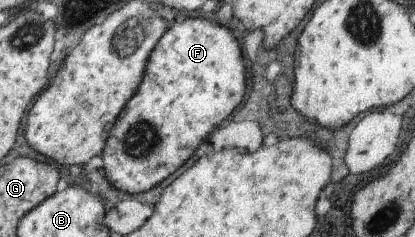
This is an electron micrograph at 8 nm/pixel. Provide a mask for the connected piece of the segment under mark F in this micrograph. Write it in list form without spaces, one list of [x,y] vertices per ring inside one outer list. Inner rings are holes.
[[[187,18],[179,24],[171,25],[171,28],[159,38],[159,44],[155,44],[153,52],[149,54],[143,80],[135,96],[127,100],[123,112],[111,126],[111,134],[107,136],[101,154],[105,180],[115,190],[129,194],[153,188],[163,178],[173,174],[193,154],[193,150],[201,144],[201,140],[209,134],[209,130],[213,130],[217,124],[225,120],[225,116],[233,112],[233,108],[239,104],[243,96],[243,90],[245,90],[243,58],[233,36],[225,28],[209,24],[203,18]]]

